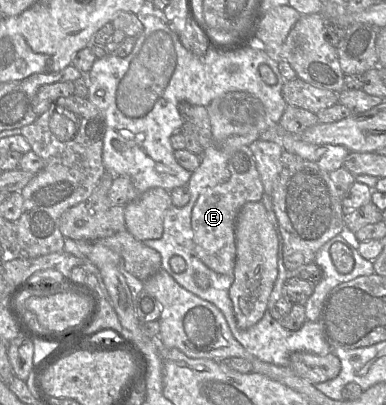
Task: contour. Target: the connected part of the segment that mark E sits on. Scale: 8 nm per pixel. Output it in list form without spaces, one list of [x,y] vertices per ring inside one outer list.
[[[250,147],[234,149],[227,161],[230,178],[227,182],[205,189],[198,197],[191,214],[195,251],[199,259],[219,273],[234,273],[236,262],[235,224],[241,207],[247,202],[261,201],[264,187]]]

